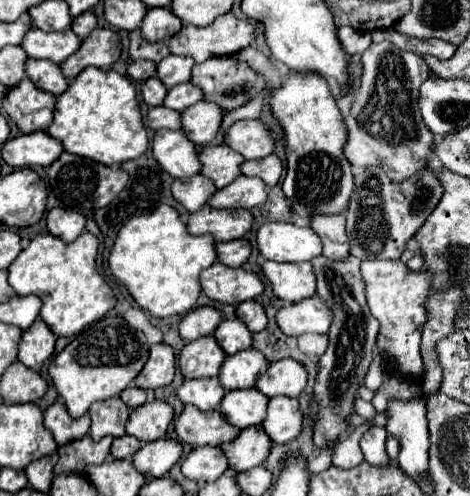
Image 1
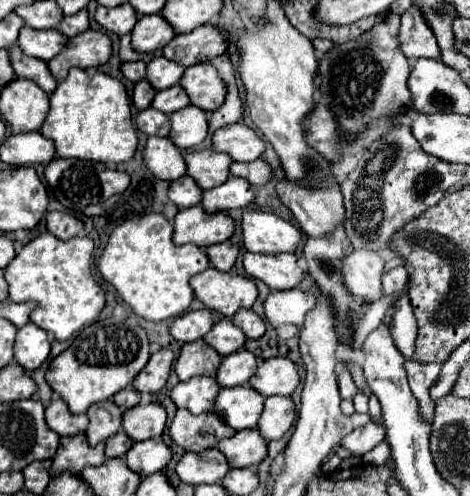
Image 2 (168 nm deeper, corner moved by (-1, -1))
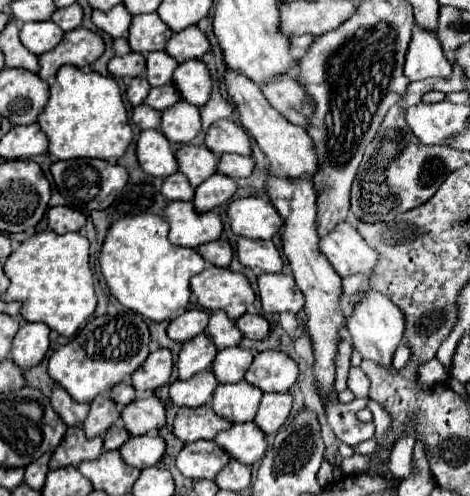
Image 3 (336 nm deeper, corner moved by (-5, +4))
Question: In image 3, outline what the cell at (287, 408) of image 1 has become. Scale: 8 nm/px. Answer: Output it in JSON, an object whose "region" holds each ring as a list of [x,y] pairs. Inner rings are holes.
{"region":[[[264,394],[260,410],[256,414],[256,424],[264,434],[274,434],[288,420],[292,410],[292,394]]]}

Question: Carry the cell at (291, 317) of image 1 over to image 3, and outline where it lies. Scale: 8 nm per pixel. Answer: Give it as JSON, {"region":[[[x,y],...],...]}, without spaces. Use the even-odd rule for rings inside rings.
{"region":[[[290,272],[258,276],[258,290],[266,314],[300,314],[304,308],[304,296],[298,290],[294,276]]]}

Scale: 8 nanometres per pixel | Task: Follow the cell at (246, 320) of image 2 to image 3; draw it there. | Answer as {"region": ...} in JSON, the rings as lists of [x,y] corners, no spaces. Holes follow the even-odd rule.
{"region":[[[246,312],[244,316],[240,316],[236,320],[236,326],[242,330],[242,334],[246,338],[252,338],[252,340],[262,340],[268,334],[268,330],[270,330],[268,320],[264,316],[252,314],[252,312]]]}

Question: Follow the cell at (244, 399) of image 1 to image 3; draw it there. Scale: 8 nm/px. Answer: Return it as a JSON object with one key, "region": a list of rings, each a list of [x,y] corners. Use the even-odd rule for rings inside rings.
{"region":[[[246,380],[238,384],[218,384],[212,396],[212,408],[232,424],[250,422],[256,418],[262,394],[264,392],[260,388],[254,388]]]}

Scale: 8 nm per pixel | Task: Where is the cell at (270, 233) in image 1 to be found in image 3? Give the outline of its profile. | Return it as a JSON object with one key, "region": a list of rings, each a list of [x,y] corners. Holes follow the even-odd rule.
{"region":[[[238,198],[228,206],[228,218],[236,236],[272,240],[284,226],[278,210],[262,198]]]}

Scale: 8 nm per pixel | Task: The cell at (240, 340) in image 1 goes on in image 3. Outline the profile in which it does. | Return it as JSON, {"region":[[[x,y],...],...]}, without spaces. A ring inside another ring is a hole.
{"region":[[[212,312],[210,322],[206,326],[206,336],[222,350],[230,346],[238,346],[242,340],[240,328],[226,316],[226,312]]]}

